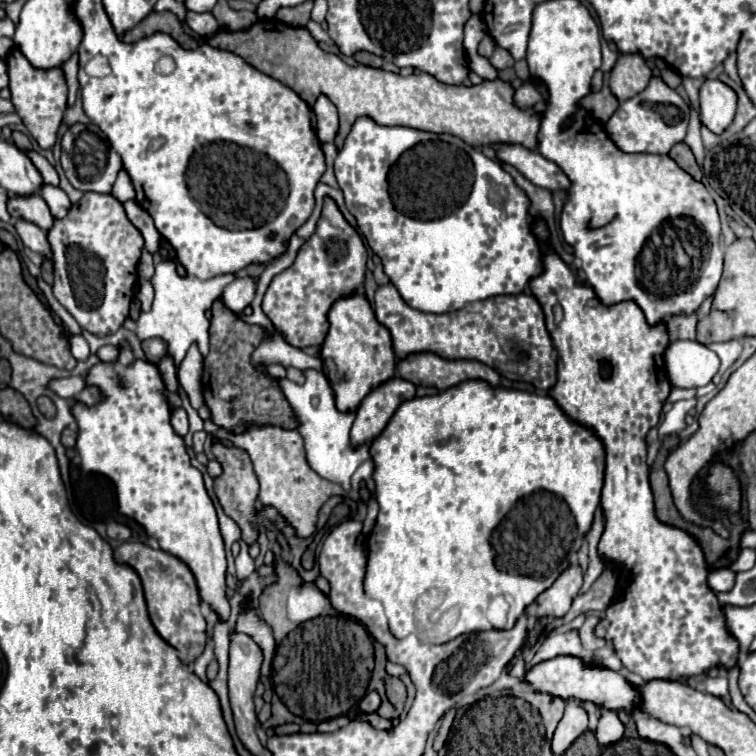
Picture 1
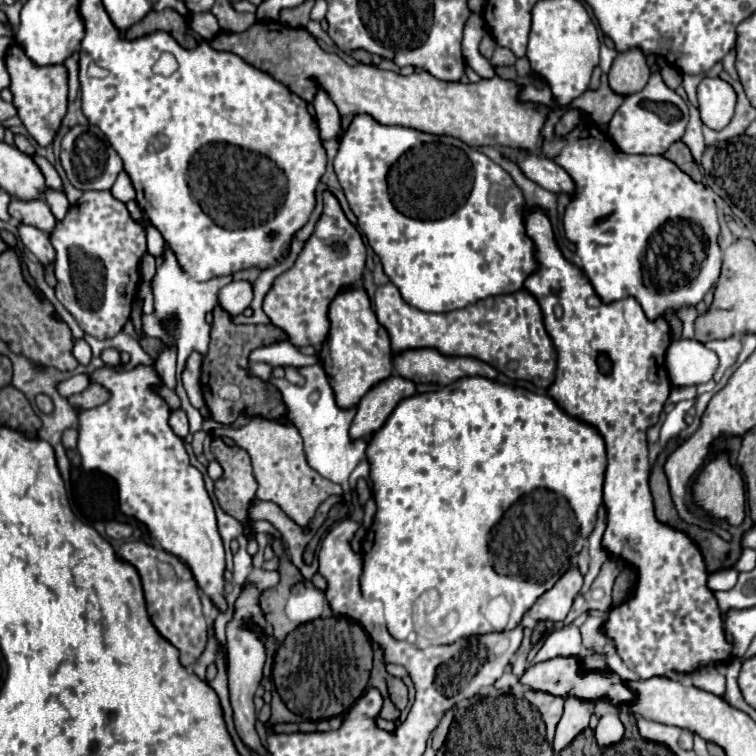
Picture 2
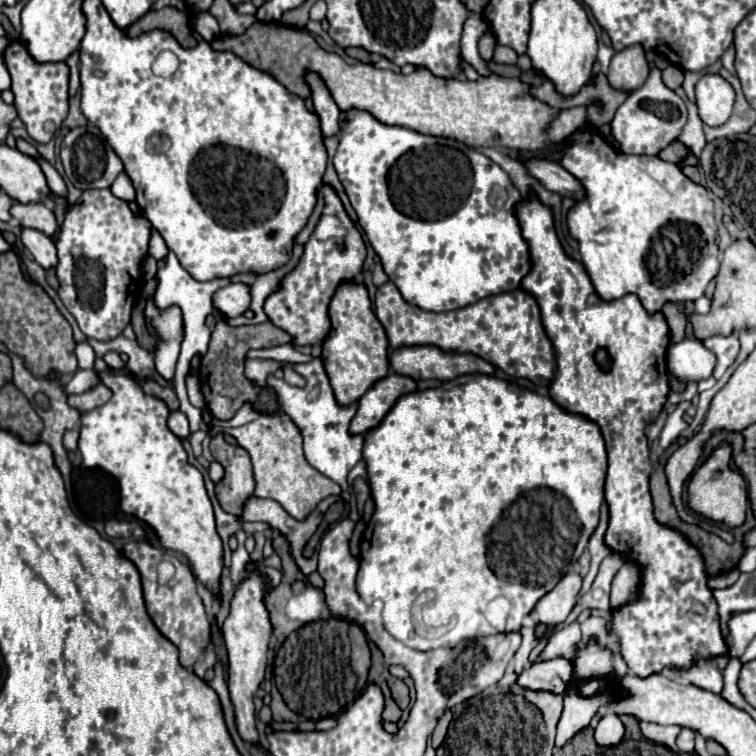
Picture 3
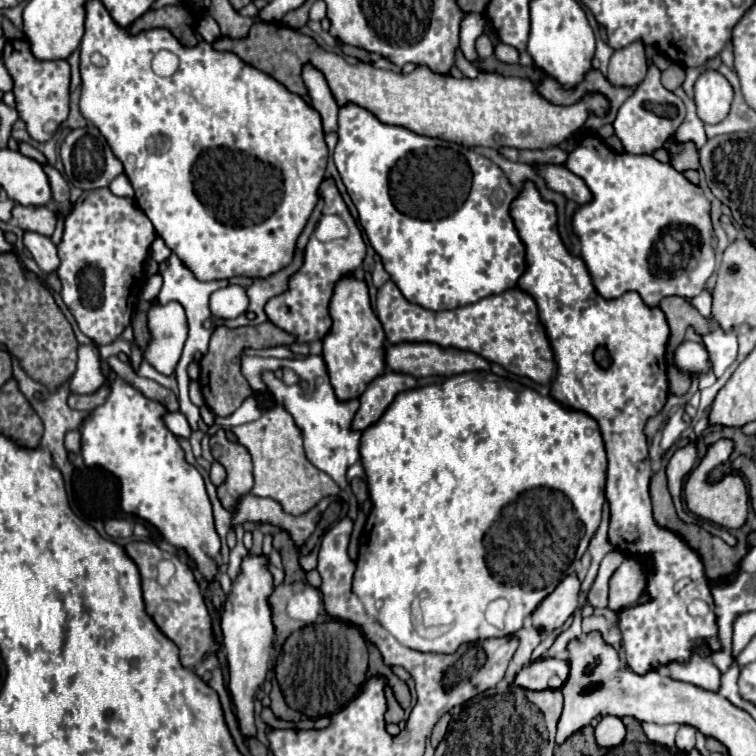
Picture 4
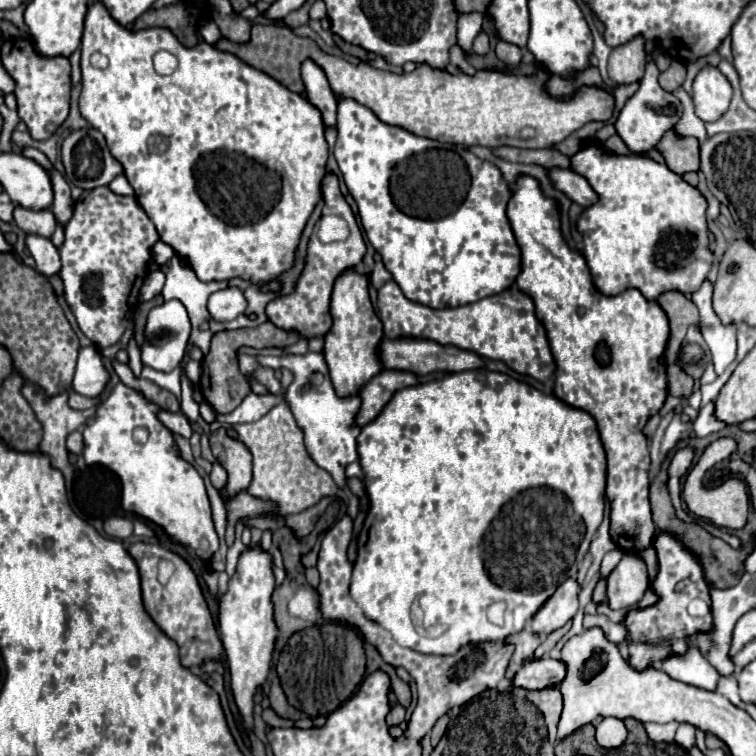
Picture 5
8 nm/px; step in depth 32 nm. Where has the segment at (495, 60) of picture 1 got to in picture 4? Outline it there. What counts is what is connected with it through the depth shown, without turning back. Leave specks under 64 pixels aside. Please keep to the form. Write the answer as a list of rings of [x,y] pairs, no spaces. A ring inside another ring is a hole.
[[[496,44],[496,50],[494,50],[494,56],[500,60],[500,62],[506,62],[506,64],[518,64],[518,50],[512,48],[512,46],[506,46],[506,44]]]

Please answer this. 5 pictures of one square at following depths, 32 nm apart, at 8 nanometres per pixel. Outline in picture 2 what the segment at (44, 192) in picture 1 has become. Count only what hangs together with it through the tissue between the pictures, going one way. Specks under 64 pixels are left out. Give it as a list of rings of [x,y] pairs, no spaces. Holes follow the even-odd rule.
[[[46,188],[46,190],[44,190],[44,200],[46,200],[46,204],[50,206],[50,210],[52,210],[52,214],[56,216],[57,221],[62,220],[62,218],[66,216],[66,212],[68,212],[68,208],[70,208],[70,202],[68,202],[68,198],[66,198],[66,194],[64,194],[62,190]]]

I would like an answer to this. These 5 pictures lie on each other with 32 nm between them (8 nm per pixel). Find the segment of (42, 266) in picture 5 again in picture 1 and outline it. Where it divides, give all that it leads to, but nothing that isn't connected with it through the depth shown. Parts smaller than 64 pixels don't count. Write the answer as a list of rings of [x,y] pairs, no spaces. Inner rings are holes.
[[[16,220],[14,224],[20,240],[24,242],[24,246],[32,248],[34,252],[40,252],[44,258],[50,256],[50,246],[46,240],[46,232],[36,228],[36,224],[28,224],[28,220]]]

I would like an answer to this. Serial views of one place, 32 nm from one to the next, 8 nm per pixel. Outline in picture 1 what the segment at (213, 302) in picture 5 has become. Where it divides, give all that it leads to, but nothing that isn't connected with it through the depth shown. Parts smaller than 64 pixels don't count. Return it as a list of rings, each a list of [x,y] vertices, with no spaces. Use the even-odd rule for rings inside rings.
[[[246,276],[246,278],[236,278],[232,284],[228,284],[222,292],[222,300],[224,304],[232,310],[232,312],[242,312],[256,294],[256,278]]]

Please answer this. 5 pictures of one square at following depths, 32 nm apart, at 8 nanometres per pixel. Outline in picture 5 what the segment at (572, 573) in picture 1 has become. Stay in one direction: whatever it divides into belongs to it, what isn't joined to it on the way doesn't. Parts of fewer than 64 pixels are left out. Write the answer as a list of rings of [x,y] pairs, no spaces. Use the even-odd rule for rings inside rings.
[[[568,578],[556,592],[544,602],[544,608],[532,618],[532,630],[536,634],[550,634],[562,628],[578,610],[578,590],[580,584],[574,578]]]

